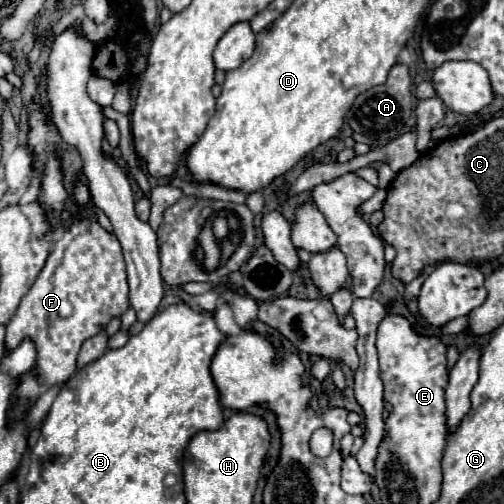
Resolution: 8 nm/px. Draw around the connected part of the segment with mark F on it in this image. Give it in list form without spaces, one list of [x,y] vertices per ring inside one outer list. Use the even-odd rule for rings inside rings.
[[[79,219],[73,223],[63,237],[53,245],[53,251],[49,253],[43,271],[39,273],[37,281],[33,283],[31,291],[23,297],[17,313],[7,323],[7,337],[5,347],[13,349],[21,339],[29,337],[33,339],[37,347],[37,369],[33,375],[25,375],[21,379],[21,385],[15,391],[15,407],[11,411],[13,417],[21,417],[25,411],[29,411],[41,393],[45,393],[55,383],[65,383],[69,377],[75,375],[75,359],[77,351],[81,349],[81,343],[101,327],[101,323],[109,323],[113,317],[121,317],[129,309],[127,299],[127,273],[125,273],[125,259],[119,245],[119,239],[105,231],[95,219]]]

